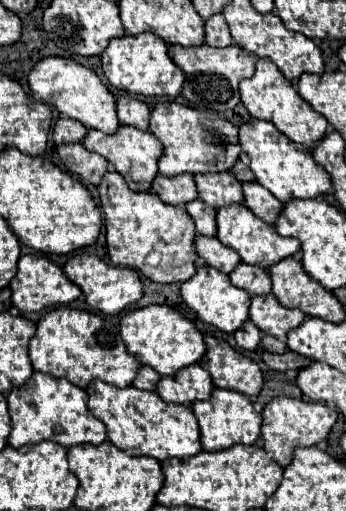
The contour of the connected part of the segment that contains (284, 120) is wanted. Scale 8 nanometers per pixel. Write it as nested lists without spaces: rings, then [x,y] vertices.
[[[258,59],[254,75],[240,81],[240,99],[254,119],[272,121],[286,137],[302,143],[306,149],[312,149],[312,145],[320,141],[328,129],[328,121],[298,95],[296,87],[280,73],[280,69],[270,59]]]

